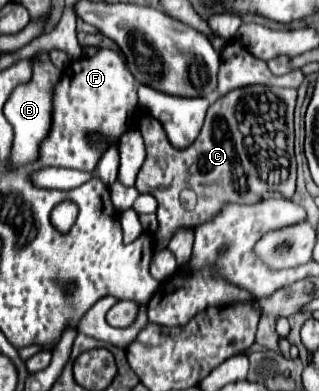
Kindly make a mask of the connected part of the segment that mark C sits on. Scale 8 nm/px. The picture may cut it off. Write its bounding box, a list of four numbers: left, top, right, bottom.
[135,84,295,248]

